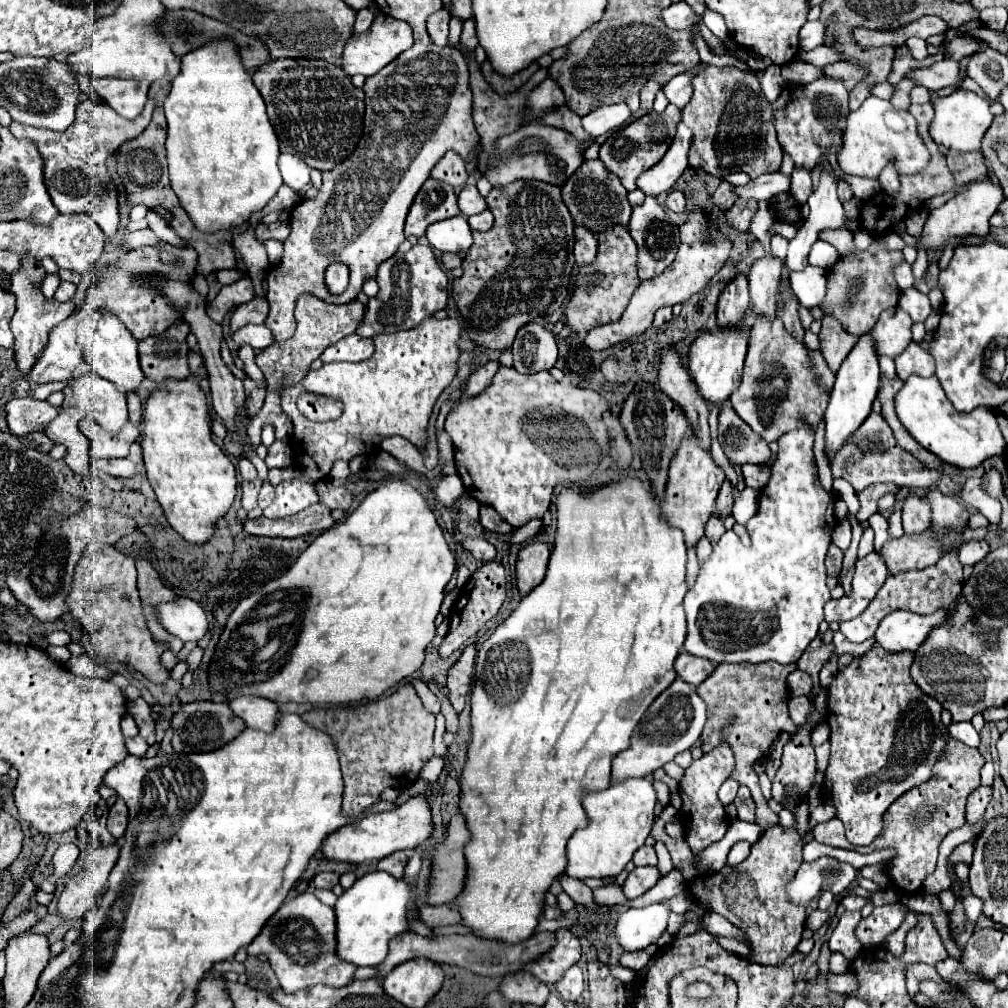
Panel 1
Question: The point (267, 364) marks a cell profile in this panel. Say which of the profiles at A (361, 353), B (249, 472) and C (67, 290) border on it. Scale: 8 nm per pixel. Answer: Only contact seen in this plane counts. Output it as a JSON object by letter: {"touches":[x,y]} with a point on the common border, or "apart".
{"A":{"touches":[336,341]},"B":{"touches":[253,464]},"C":"apart"}

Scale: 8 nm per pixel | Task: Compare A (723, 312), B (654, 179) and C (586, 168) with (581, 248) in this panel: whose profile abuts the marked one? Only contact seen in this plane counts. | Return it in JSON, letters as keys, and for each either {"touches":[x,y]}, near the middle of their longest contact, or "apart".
{"A":"apart","B":"apart","C":{"touches":[586,227]}}

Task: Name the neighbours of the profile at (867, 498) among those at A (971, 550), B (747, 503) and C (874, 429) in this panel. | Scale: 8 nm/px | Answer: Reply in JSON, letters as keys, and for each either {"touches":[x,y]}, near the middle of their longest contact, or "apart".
{"A":"apart","B":"apart","C":{"touches":[877,484]}}

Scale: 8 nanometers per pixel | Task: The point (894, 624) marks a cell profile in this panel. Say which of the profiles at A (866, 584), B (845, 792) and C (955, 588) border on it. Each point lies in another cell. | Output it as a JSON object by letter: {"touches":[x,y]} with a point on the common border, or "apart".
{"A":"apart","B":{"touches":[893,652]},"C":{"touches":[908,611]}}

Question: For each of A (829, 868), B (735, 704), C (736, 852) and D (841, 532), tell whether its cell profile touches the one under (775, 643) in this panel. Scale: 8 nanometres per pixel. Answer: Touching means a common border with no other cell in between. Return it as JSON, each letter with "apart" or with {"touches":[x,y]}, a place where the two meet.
{"A":"apart","B":{"touches":[756,663]},"C":"apart","D":{"touches":[833,531]}}

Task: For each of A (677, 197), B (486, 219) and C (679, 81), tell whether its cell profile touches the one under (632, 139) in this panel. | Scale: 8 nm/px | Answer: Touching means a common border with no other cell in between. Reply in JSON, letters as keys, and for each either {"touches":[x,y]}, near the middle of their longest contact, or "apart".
{"A":"apart","B":"apart","C":{"touches":[675,105]}}

